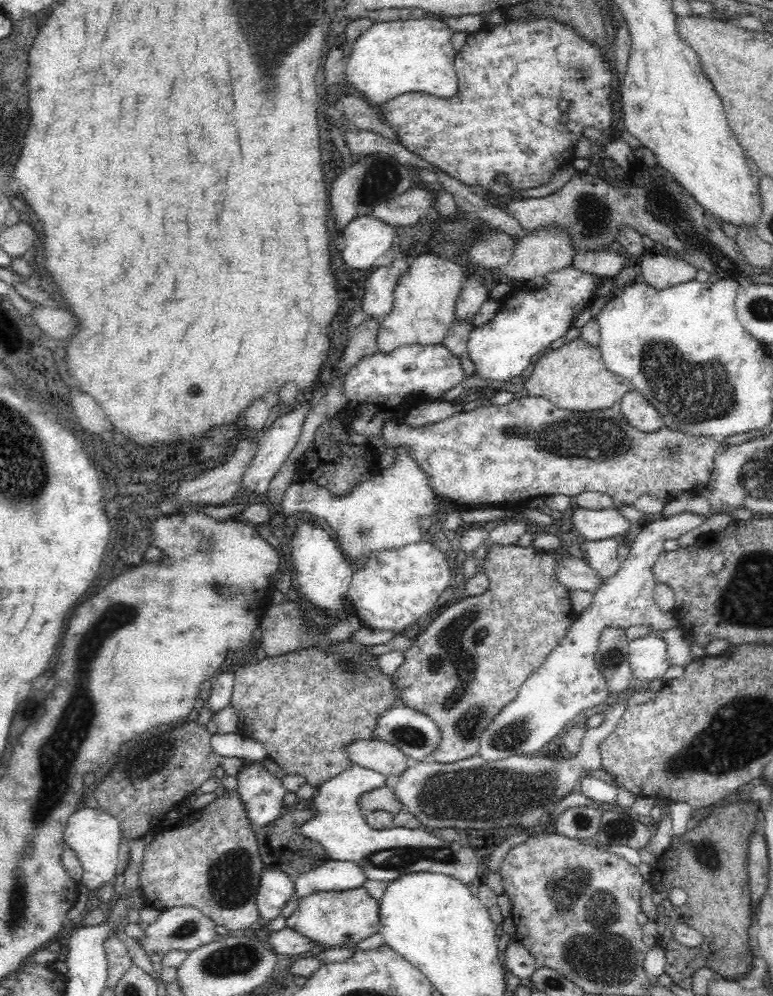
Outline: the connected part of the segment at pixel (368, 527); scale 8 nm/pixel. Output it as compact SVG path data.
M381 434L366 437L364 442L376 455L391 450L393 462L361 482L345 497L335 497L327 489L311 482L292 482L282 500L284 514L308 512L322 518L328 529L334 530L333 538L341 546L342 555L355 564L366 560L372 552L402 550L403 546L422 542L425 532L420 526L420 519L437 516L436 506L440 502L431 490L429 477L406 448L391 445Z

